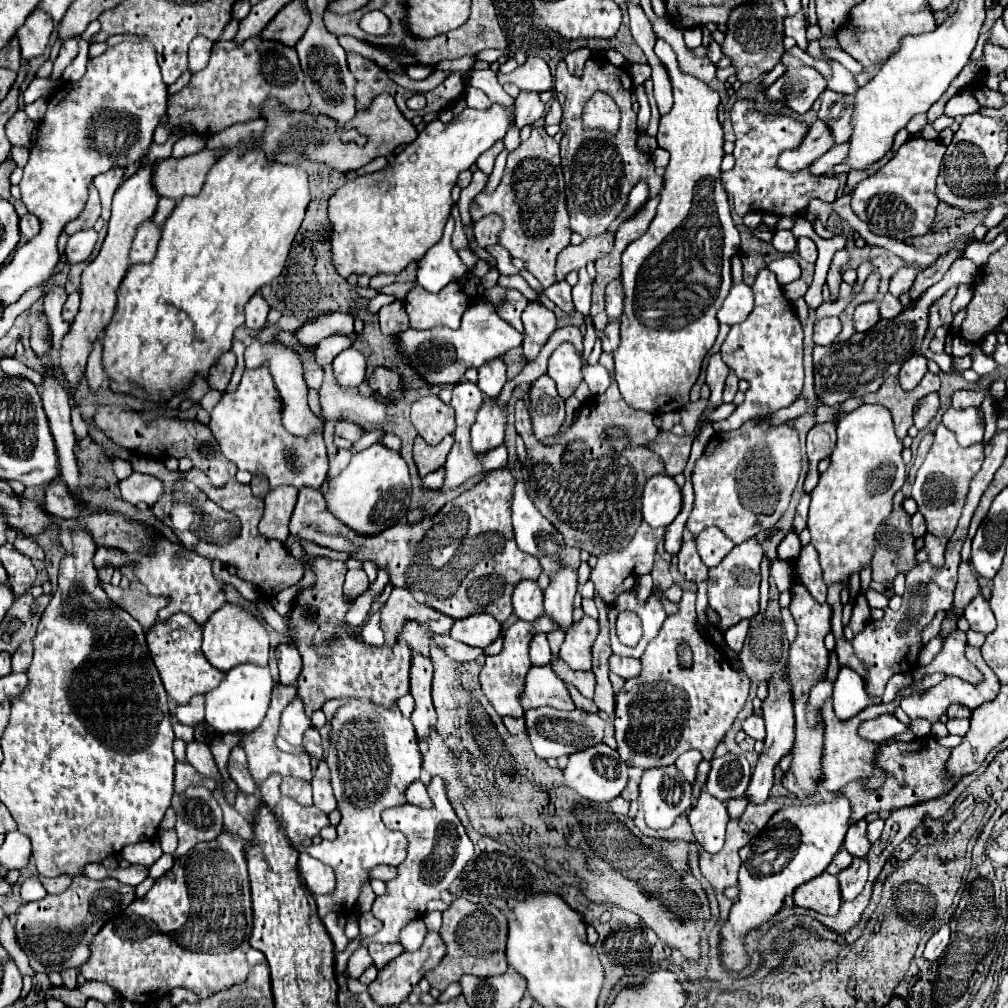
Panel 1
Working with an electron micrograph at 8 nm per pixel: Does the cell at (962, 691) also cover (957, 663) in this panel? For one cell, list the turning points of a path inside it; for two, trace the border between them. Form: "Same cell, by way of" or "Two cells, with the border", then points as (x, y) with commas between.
Two cells, with the border (947, 676), (954, 676), (974, 685), (980, 684), (980, 681), (984, 679), (984, 674), (976, 665), (972, 665), (965, 656), (964, 649), (968, 644)

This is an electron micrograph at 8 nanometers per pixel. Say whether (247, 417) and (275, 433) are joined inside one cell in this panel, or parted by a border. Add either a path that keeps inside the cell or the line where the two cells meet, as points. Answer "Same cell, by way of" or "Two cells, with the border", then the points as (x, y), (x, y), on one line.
Same cell, by way of (261, 434)

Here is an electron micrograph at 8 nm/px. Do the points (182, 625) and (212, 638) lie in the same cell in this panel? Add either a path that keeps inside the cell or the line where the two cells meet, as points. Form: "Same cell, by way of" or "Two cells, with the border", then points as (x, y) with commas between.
Two cells, with the border (203, 627), (203, 654), (205, 655), (205, 658), (207, 658), (207, 660), (215, 668), (217, 668), (217, 670), (221, 670), (221, 672), (225, 673)

